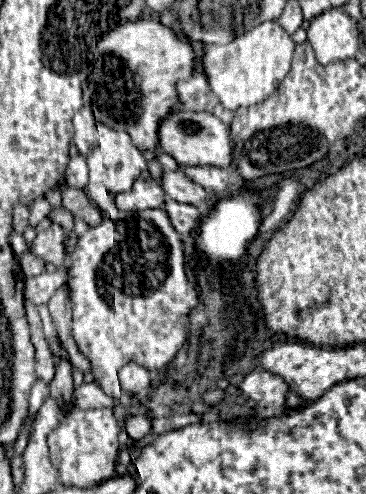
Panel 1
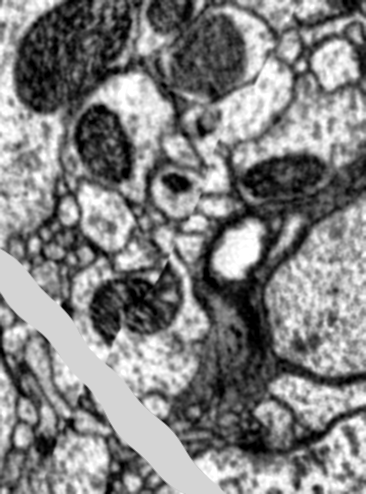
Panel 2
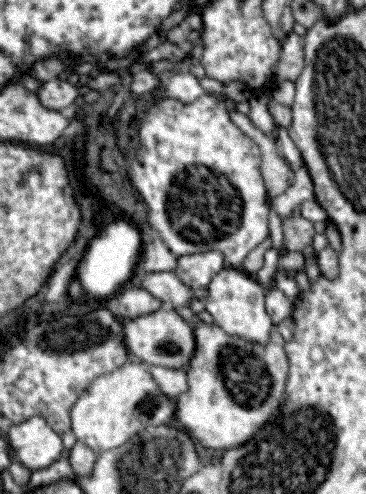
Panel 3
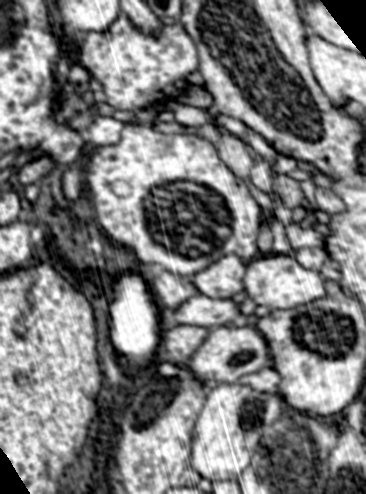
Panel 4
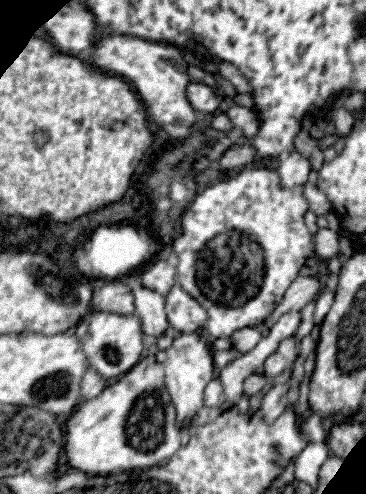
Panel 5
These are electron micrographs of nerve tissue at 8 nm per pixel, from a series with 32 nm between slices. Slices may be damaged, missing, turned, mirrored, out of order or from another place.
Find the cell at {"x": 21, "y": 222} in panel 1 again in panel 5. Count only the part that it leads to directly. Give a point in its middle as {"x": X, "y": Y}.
{"x": 272, "y": 404}

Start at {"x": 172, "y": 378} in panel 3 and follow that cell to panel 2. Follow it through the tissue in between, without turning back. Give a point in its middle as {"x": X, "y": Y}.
{"x": 178, "y": 150}

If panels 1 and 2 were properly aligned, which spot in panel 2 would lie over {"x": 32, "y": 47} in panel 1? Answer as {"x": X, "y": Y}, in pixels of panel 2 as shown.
{"x": 11, "y": 84}

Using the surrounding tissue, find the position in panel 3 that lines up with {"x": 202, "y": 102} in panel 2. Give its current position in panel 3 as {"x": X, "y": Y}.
{"x": 148, "y": 430}

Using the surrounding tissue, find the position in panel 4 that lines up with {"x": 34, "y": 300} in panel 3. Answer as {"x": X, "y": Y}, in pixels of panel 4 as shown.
{"x": 104, "y": 395}

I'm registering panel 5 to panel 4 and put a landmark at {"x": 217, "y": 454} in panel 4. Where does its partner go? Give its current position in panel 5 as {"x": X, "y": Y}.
{"x": 4, "y": 365}

